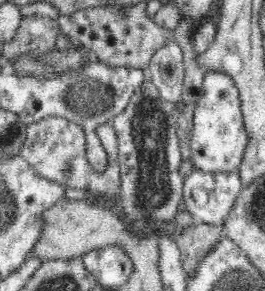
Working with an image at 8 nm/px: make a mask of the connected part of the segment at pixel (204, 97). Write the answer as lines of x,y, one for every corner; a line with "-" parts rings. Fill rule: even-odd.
210,71
204,77
202,93
194,103
193,129
190,135
190,160
194,169
205,172
238,170
248,142
240,96
236,83
226,73

